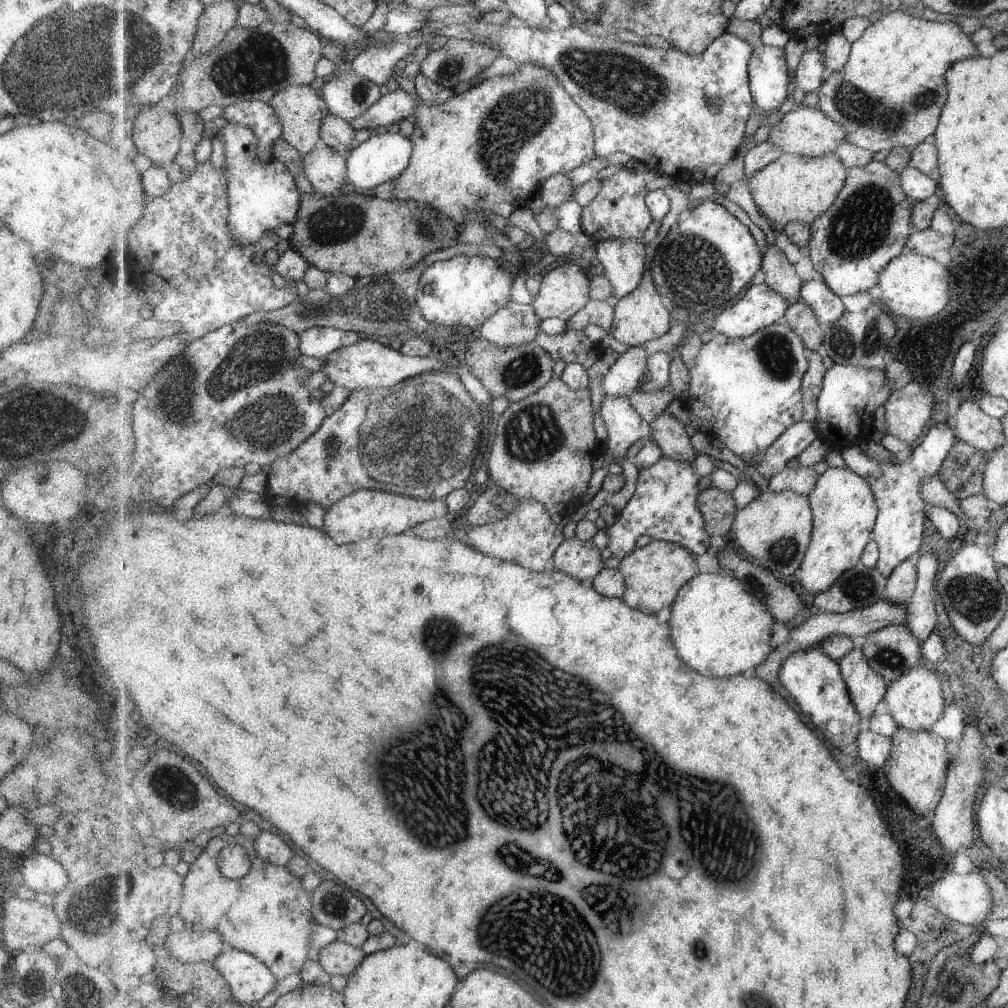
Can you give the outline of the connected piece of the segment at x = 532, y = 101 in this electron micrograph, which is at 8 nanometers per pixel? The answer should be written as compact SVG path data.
M531 62L519 63L517 71L513 74L494 76L483 80L471 86L462 94L451 96L438 106L427 106L420 99L419 95L415 92L415 82L413 80L403 78L403 76L395 76L395 79L398 81L400 89L405 90L407 94L411 94L417 100L417 110L415 110L414 117L405 126L409 137L413 140L413 158L411 158L411 164L407 166L407 171L403 172L403 175L396 180L395 188L392 190L392 199L414 199L415 201L429 204L433 208L437 208L439 212L447 214L449 218L453 218L459 226L466 226L465 222L467 222L469 210L483 212L485 214L484 226L492 225L490 214L493 213L493 208L500 202L508 202L514 207L524 205L526 199L531 198L536 192L539 193L542 184L550 180L551 176L571 172L571 170L579 168L585 162L585 158L589 157L592 159L596 157L596 135L590 117L575 103L574 98L570 96L570 93L559 82L559 78L549 68L543 68L539 64L531 64Z

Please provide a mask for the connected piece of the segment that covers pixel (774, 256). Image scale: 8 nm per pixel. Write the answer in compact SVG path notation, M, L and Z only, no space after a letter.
M769 244L763 258L762 272L766 275L764 283L785 296L787 300L798 301L801 298L803 280L797 276L795 266L787 259L777 244Z

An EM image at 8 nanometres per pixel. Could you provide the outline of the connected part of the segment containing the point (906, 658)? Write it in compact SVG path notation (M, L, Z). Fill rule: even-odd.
M892 625L866 637L861 650L875 672L887 683L899 680L911 668L923 665L922 643L906 625Z

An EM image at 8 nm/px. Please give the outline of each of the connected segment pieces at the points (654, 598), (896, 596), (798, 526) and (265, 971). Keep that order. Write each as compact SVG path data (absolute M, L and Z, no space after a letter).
M653 539L648 545L635 549L621 560L619 570L625 576L625 584L635 588L641 594L640 608L656 613L667 606L672 606L679 595L679 590L700 574L695 554L679 544Z
M907 560L903 564L899 564L893 570L893 574L887 578L885 600L893 602L893 604L899 604L899 606L909 604L914 596L917 580L918 572L913 562Z
M767 489L750 506L737 508L737 516L731 528L732 543L742 554L784 579L800 571L811 544L813 528L814 510L809 496L792 491L771 492Z
M227 948L213 964L231 986L234 999L243 1004L259 1002L277 986L278 977L249 952Z

